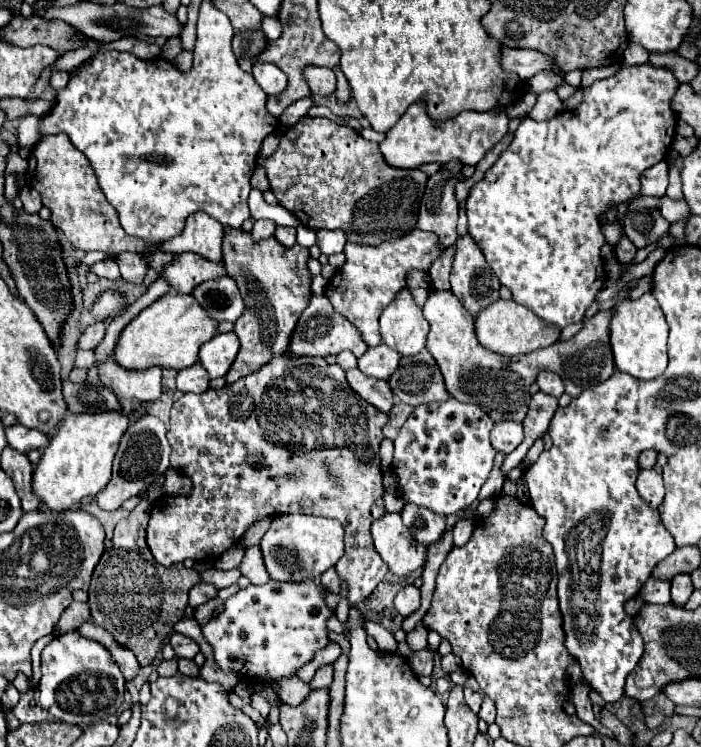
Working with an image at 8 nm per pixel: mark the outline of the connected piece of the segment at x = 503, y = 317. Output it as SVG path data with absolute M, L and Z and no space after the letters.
M497 300L485 312L479 312L475 318L475 330L481 344L497 354L515 356L515 354L527 354L545 346L551 346L559 340L561 330L557 326L547 324L545 320L537 318L529 308L517 304L515 300Z

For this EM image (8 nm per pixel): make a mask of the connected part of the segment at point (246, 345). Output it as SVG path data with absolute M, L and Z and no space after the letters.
M231 230L225 240L223 240L223 260L225 260L225 268L227 274L237 282L237 286L241 288L241 296L245 300L245 312L243 316L235 322L235 334L241 340L241 348L239 354L231 366L231 370L227 372L225 380L227 384L257 372L259 368L263 368L265 364L269 364L273 358L277 356L289 356L289 344L291 344L291 334L293 328L297 326L297 320L301 316L301 312L309 306L311 300L311 272L307 268L307 260L309 260L309 250L295 244L293 248L285 248L281 244L277 244L277 240L267 238L261 240L259 244L255 244L251 240L251 234L243 232L243 230Z

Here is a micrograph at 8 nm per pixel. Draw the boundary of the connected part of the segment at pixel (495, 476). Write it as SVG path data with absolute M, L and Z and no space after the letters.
M497 452L494 458L493 470L491 470L491 476L489 480L483 484L481 488L481 494L479 494L478 500L485 500L485 498L497 498L503 490L503 482L505 482L505 476L501 474L501 464L505 459L505 455L501 452Z

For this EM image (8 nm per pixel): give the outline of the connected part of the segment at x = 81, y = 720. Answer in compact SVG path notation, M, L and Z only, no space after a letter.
M77 630L55 636L41 652L43 676L39 680L39 706L55 720L89 726L113 716L123 704L125 678L105 646L81 636Z

